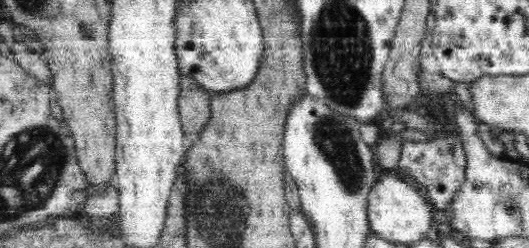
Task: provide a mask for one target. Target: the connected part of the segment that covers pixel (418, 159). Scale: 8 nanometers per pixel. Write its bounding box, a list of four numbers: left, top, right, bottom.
[395,135,466,214]

